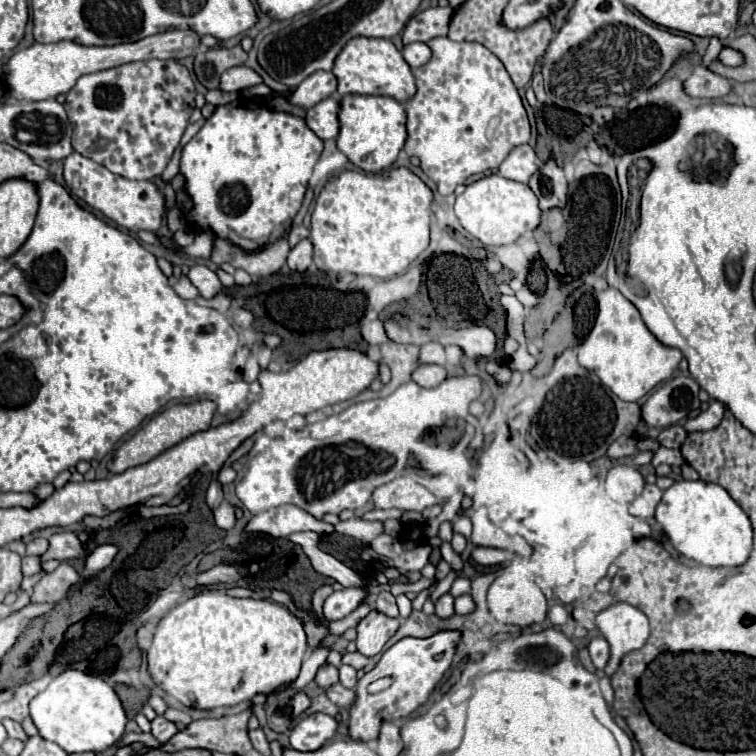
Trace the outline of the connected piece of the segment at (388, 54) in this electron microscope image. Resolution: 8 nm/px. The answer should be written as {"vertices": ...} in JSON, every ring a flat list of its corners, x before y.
{"vertices":[[356,36,352,38,336,56,332,68,338,80,338,94,380,94,392,96,396,100,410,100,414,96,414,76,410,66,404,62,402,52,386,38,366,38]]}

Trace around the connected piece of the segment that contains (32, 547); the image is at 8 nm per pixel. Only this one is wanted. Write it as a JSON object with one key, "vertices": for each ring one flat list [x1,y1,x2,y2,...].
{"vertices":[[34,538,26,544,26,554,36,554,36,556,42,556,48,548,48,540,46,538]]}

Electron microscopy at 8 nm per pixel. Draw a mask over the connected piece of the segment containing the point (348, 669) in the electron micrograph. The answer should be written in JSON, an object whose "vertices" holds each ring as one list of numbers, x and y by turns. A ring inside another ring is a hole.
{"vertices":[[340,666,340,682,346,686,346,688,354,688,358,678,356,678,356,670,352,666]]}

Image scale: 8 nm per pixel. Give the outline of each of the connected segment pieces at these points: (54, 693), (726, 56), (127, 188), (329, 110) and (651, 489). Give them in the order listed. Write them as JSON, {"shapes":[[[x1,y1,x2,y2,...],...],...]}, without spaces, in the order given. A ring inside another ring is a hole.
{"shapes":[[[72,668,56,676,48,688,30,702,30,716,40,736,56,742,68,754,108,750,124,736,124,726,128,720,112,686,98,676]],[[722,46,722,50,720,50,720,54,718,54,716,60,720,64,724,64,724,66,742,66,744,64,742,52,738,52,738,50,730,48,730,46]],[[72,152,64,160,64,180,66,188,82,198,88,206,94,210,100,210,104,216,114,220,116,224,138,232,138,230,150,230,156,232,160,228,162,216,164,216,164,196,152,182,134,182,128,178,122,178,118,174,112,174,104,166,92,162,90,158]],[[326,98,306,112,306,126,320,138,330,140,338,136,338,100]],[[646,484,644,492,632,502,632,506,636,508,636,512,642,516,642,518,650,518,654,516,656,512,656,506,660,504,662,500,662,490,656,486,656,484]]]}

